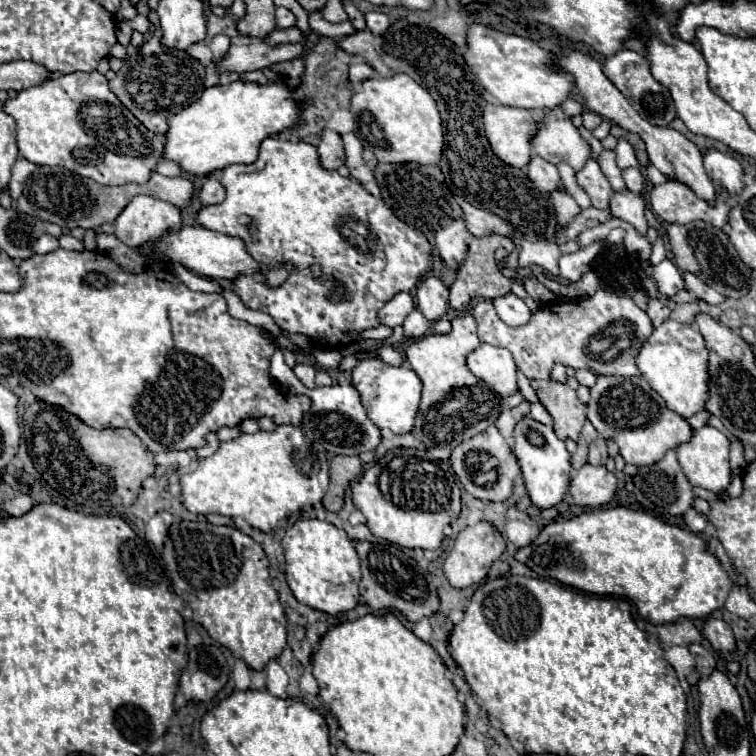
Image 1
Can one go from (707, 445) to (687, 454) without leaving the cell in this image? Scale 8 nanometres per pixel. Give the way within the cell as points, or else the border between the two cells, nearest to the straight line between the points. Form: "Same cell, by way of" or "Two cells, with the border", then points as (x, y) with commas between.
Same cell, by way of (700, 454)

